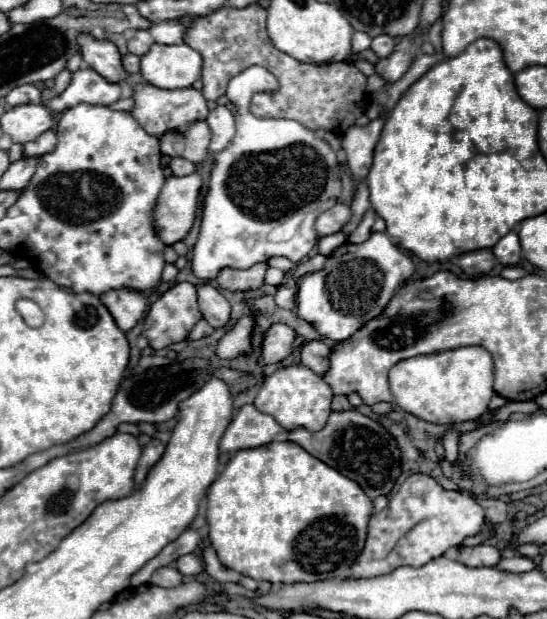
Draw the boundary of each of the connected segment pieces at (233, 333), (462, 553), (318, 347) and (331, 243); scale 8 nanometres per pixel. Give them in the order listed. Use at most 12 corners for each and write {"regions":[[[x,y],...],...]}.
{"regions":[[[243,315],[217,343],[217,357],[251,353],[255,315]],[[461,547],[457,561],[469,567],[493,567],[497,547]],[[307,341],[301,363],[323,377],[329,369],[331,349]],[[339,231],[319,241],[319,253],[331,255],[347,237]]]}

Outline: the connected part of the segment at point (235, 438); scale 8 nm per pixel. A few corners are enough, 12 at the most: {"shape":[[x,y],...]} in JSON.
{"shape":[[243,405],[221,437],[223,453],[271,443],[283,427]]}

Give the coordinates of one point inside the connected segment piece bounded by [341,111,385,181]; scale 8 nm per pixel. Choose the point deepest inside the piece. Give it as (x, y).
(358, 142)

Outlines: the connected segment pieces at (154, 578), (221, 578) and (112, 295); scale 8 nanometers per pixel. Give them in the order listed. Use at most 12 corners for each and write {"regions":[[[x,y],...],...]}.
{"regions":[[[161,567],[151,575],[151,585],[177,587],[181,573],[175,567]],[[213,547],[203,549],[203,563],[215,581],[239,583],[239,573],[217,559]],[[131,289],[105,291],[101,301],[121,331],[147,309],[145,295]]]}

